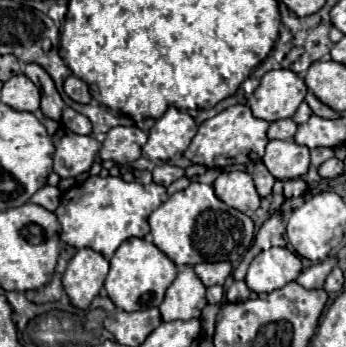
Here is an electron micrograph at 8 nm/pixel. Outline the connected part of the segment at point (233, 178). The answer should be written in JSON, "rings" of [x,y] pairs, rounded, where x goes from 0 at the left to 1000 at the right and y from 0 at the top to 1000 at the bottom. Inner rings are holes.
{"rings":[[[699,490],[642,496],[618,524],[618,553],[647,588],[694,611],[740,605],[751,594],[751,565],[734,542],[734,524],[723,501]]]}

